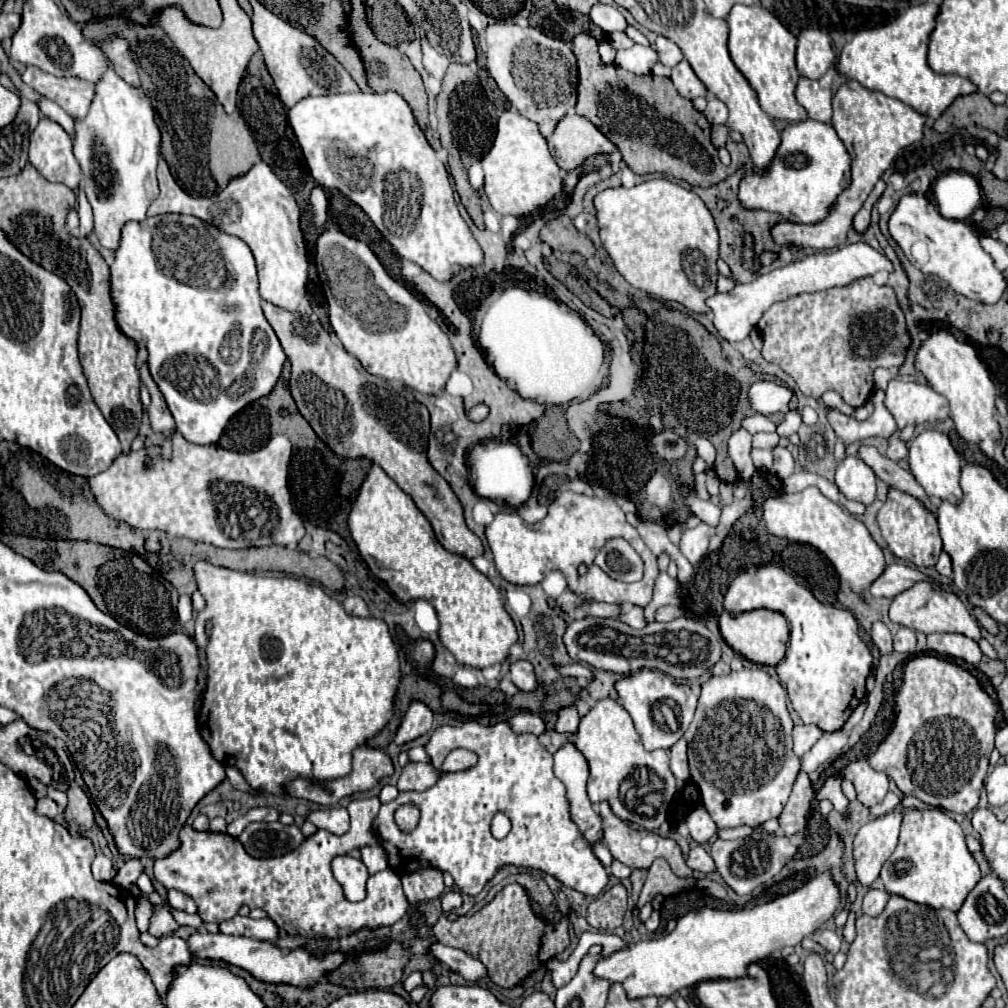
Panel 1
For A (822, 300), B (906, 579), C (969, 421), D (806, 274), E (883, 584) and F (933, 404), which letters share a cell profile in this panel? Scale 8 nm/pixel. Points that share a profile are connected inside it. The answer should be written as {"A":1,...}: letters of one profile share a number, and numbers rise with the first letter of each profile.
{"A":1,"B":2,"C":3,"D":4,"E":2,"F":5}

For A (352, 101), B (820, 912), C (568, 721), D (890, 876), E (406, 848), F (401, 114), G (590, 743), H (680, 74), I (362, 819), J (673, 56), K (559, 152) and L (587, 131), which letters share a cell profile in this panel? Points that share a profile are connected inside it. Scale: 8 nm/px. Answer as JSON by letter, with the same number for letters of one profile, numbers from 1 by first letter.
{"A":1,"B":2,"C":3,"D":4,"E":5,"F":1,"G":6,"H":7,"I":8,"J":9,"K":10,"L":10}

